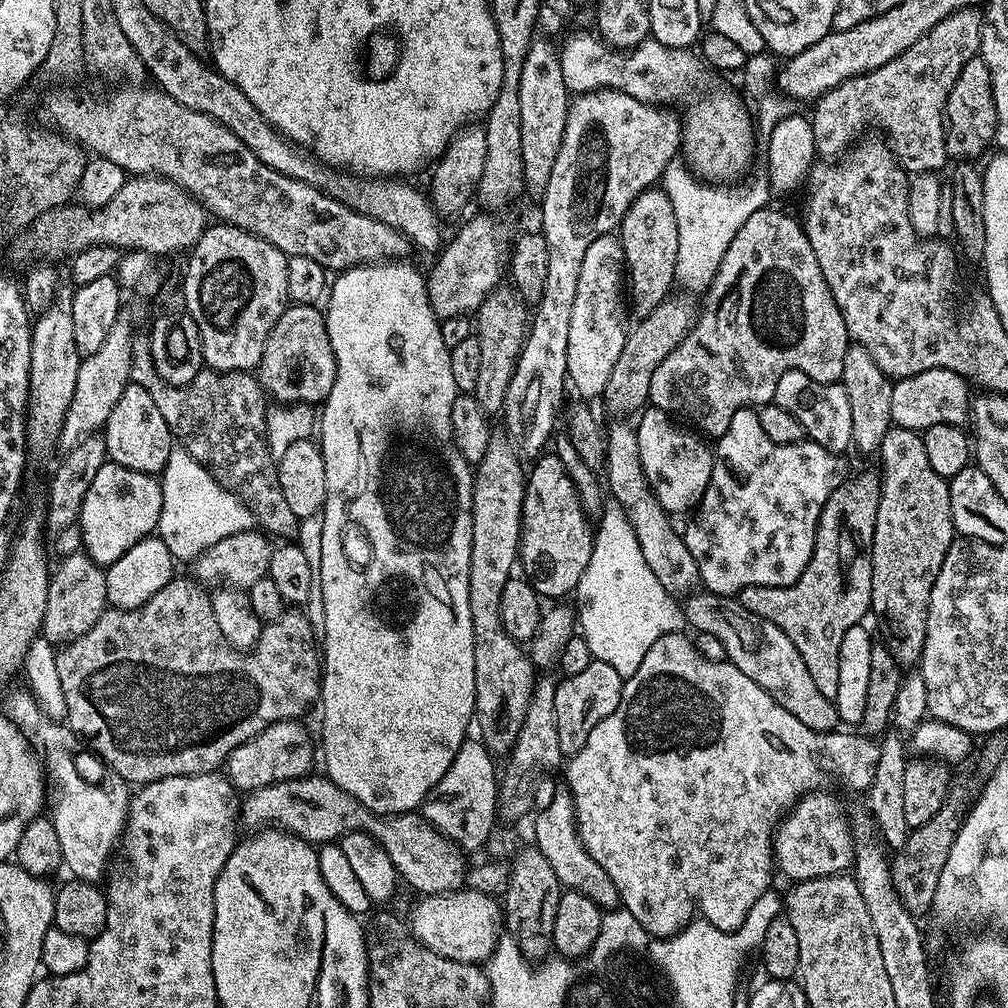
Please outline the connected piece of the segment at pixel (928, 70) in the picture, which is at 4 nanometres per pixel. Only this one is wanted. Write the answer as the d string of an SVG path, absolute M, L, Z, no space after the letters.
M963 8L938 22L934 30L930 30L910 50L898 54L886 66L878 66L878 70L873 72L863 72L861 76L850 78L834 90L815 101L813 112L810 112L810 119L813 124L814 146L816 147L817 157L825 161L832 162L837 158L843 157L853 144L861 139L862 134L871 124L877 124L880 128L888 131L886 135L887 143L893 152L899 157L900 165L904 167L905 172L915 174L918 172L941 171L940 167L950 160L946 150L946 138L944 130L946 121L944 118L944 107L948 101L950 90L962 74L962 66L970 62L980 51L980 39L982 38L982 29L984 28L984 16L976 8Z

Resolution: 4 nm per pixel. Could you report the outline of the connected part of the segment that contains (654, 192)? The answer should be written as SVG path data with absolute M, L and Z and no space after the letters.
M647 188L634 198L622 218L618 235L624 251L626 276L630 281L631 311L637 317L648 316L662 301L668 299L676 279L678 222L674 218L674 206L670 206L670 198L663 188Z

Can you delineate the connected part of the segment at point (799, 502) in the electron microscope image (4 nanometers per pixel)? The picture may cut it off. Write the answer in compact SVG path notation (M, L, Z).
M756 408L738 410L738 414L734 414L734 418L730 418L730 426L726 430L726 434L722 434L715 441L712 477L706 486L706 494L695 509L694 515L691 517L693 520L689 522L688 529L683 529L682 532L690 554L694 554L694 562L698 562L700 584L707 591L718 594L719 596L735 597L746 586L781 588L782 586L790 586L795 582L802 574L802 570L806 570L806 566L814 554L814 542L816 541L816 531L818 530L818 522L820 521L822 510L826 506L830 494L834 494L837 486L844 483L846 479L844 464L840 460L843 459L837 453L818 446L814 441L807 438L801 440L799 444L779 444L778 442L772 442L769 435L766 434L766 430L762 428L760 414Z

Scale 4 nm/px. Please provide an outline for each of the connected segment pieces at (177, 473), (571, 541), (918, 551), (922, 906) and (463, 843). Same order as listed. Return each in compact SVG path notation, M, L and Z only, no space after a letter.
M183 446L173 447L159 482L162 511L156 532L177 561L195 561L222 538L251 531L255 525L255 517L244 500L232 489L225 488L211 469L200 464Z
M541 454L535 457L533 468L529 467L526 472L526 483L524 486L524 513L520 519L520 550L518 553L518 564L522 569L524 567L523 575L530 581L532 588L542 598L548 596L558 596L554 598L564 598L564 595L575 593L578 582L582 578L582 574L586 570L586 562L590 562L590 554L592 553L592 541L594 539L594 524L587 512L584 511L582 502L576 493L574 482L570 478L570 474L566 474L566 466L562 466L560 459L554 454Z
M893 425L888 429L886 437L880 443L878 457L882 460L882 470L880 469L881 487L880 501L878 502L878 518L874 526L874 542L872 543L872 606L871 611L884 616L884 624L888 627L886 643L894 654L894 658L899 662L900 667L905 670L912 670L919 665L922 658L922 650L926 642L926 618L928 617L928 607L930 606L930 590L934 590L934 582L938 578L938 570L942 570L942 562L946 562L946 550L950 550L952 541L957 535L956 528L952 524L952 511L950 510L950 494L948 480L934 470L930 463L930 458L926 455L926 448L923 437L915 430Z
M960 782L953 783L942 810L938 810L938 814L934 814L934 818L930 818L926 826L911 829L908 841L891 857L892 881L896 892L913 916L920 918L923 917L923 912L931 913L934 894L938 890L938 878L942 878L942 866L946 866L946 854L950 854L950 846L954 846L962 818L967 817L973 802L974 792L972 794Z
M465 738L454 762L450 762L450 770L429 790L422 805L423 816L468 854L480 852L498 824L498 764L496 768L492 760L493 753L483 740Z

